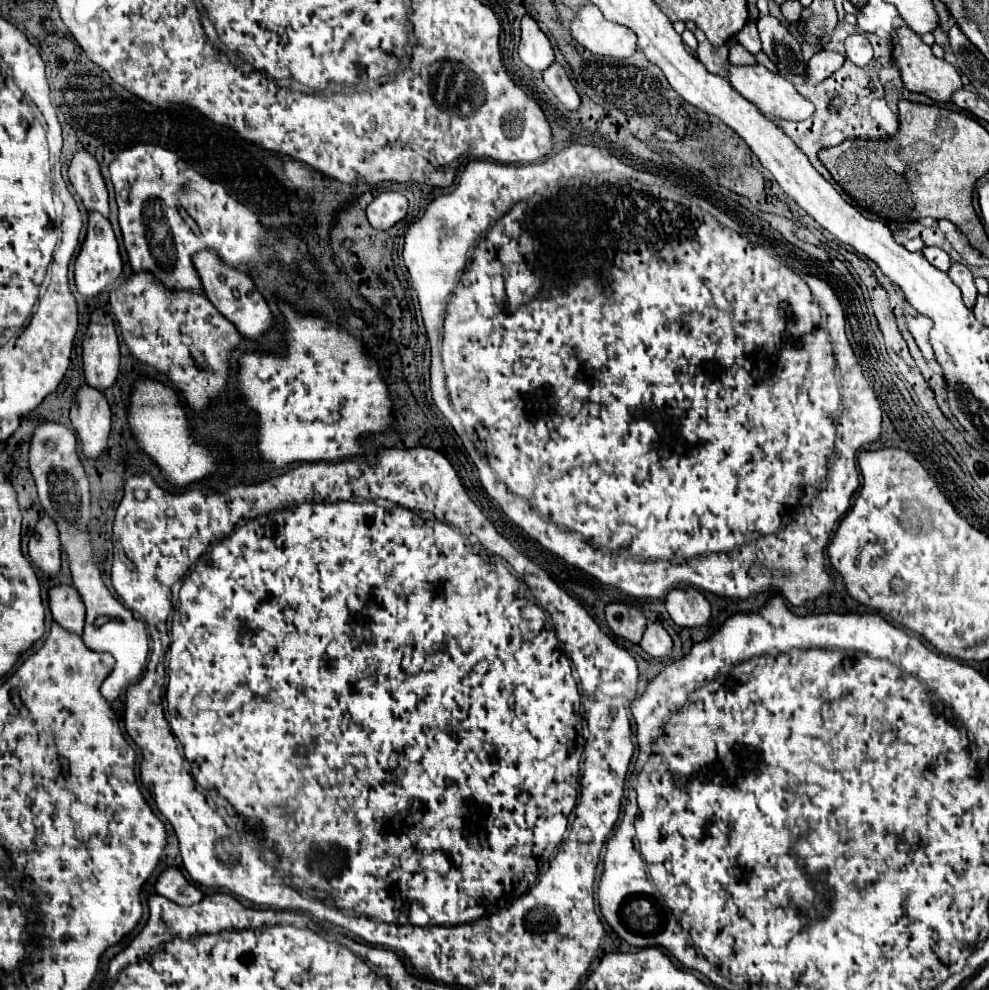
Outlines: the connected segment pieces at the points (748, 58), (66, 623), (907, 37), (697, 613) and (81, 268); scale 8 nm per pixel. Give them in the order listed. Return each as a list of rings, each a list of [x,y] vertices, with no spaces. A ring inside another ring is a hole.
[[[735,44],[735,46],[731,46],[731,50],[729,50],[729,64],[735,64],[735,66],[755,64],[755,56],[753,56],[751,52],[747,52],[741,44]]]
[[[69,584],[53,586],[49,590],[49,608],[51,608],[55,622],[59,622],[65,630],[83,634],[85,606],[75,586],[69,586]]]
[[[907,26],[897,28],[895,46],[899,48],[899,52],[893,56],[893,60],[895,60],[895,64],[897,64],[899,72],[901,72],[901,80],[903,80],[903,86],[907,90],[925,94],[925,96],[929,96],[933,100],[939,100],[939,102],[949,102],[951,94],[961,88],[959,72],[949,62],[935,58],[931,48],[913,30],[909,30]]]
[[[673,588],[665,596],[665,608],[671,620],[683,628],[703,626],[711,616],[711,606],[699,590]]]
[[[91,212],[89,214],[89,226],[87,226],[87,236],[81,244],[81,250],[75,260],[75,286],[83,298],[93,298],[107,286],[111,286],[119,276],[121,276],[121,256],[119,256],[119,246],[117,238],[113,234],[109,218]]]

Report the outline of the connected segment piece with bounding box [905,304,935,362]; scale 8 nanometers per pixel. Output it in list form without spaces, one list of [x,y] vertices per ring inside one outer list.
[[[907,304],[905,306],[905,316],[907,316],[907,326],[917,342],[917,346],[921,348],[925,360],[935,360],[935,354],[931,350],[931,344],[929,344],[929,330],[931,330],[931,318],[919,314],[917,310],[911,310],[911,306]]]

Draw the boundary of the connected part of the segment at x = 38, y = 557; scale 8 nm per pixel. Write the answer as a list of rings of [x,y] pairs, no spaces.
[[[47,514],[37,522],[33,536],[29,538],[29,556],[33,564],[37,564],[45,574],[57,574],[61,566],[61,546],[59,546],[59,530],[55,530],[55,522],[47,518]]]

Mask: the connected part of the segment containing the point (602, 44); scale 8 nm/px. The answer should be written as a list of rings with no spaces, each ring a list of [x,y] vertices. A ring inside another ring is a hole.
[[[593,4],[583,6],[571,22],[571,36],[593,54],[629,58],[637,50],[637,36],[627,26],[605,20]]]

